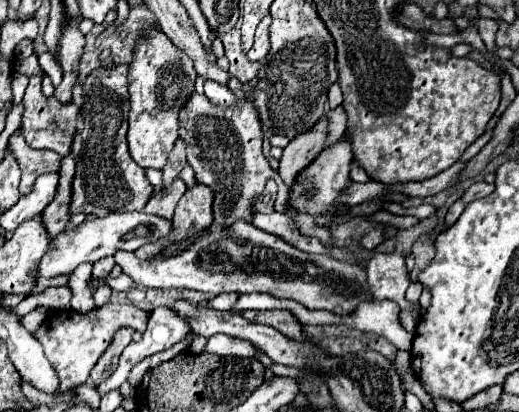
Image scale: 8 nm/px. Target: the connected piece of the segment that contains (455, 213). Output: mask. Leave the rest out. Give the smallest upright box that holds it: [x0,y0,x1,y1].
[446,200,464,228]

